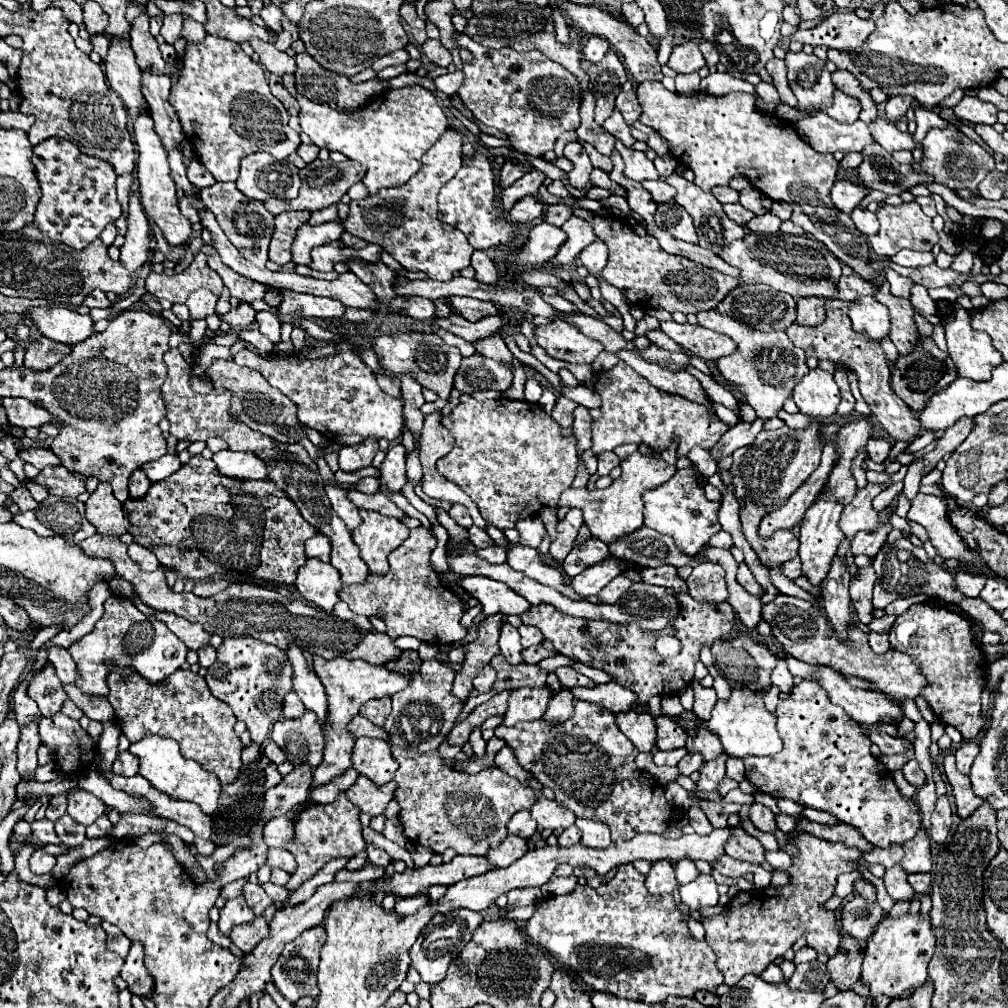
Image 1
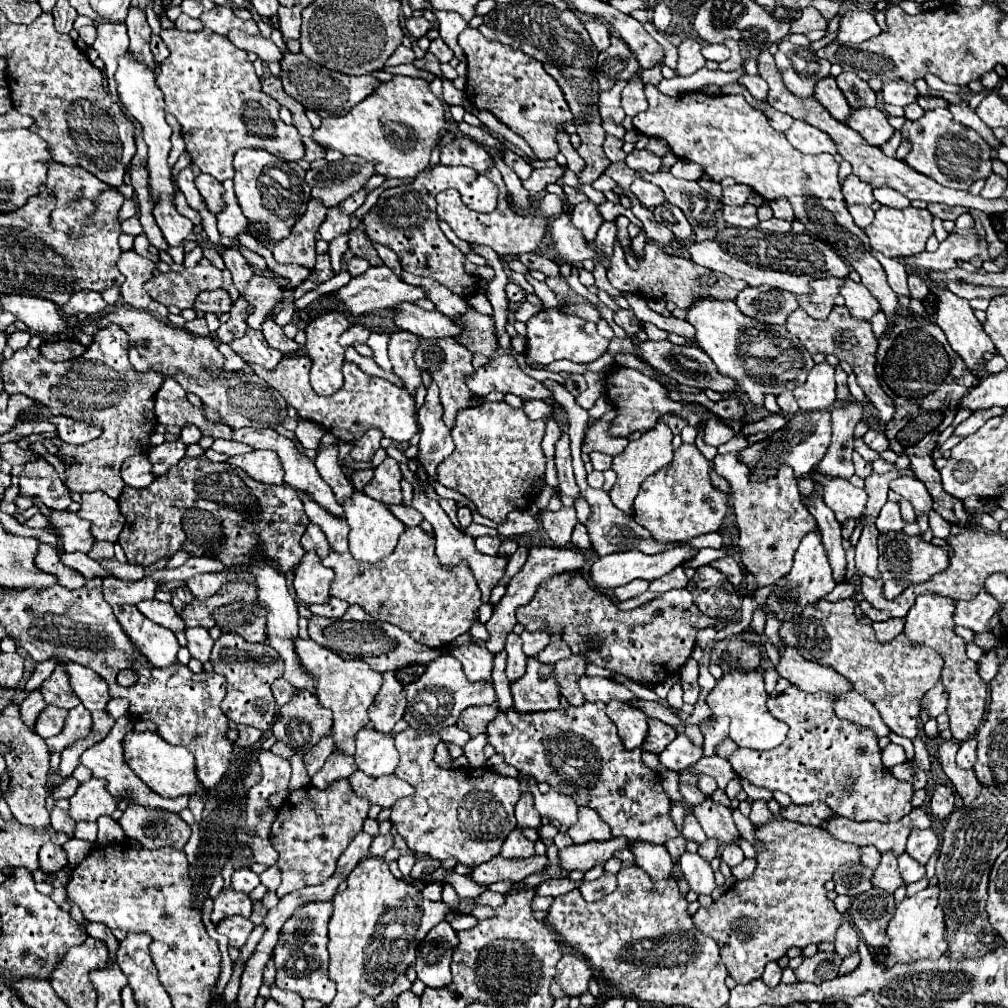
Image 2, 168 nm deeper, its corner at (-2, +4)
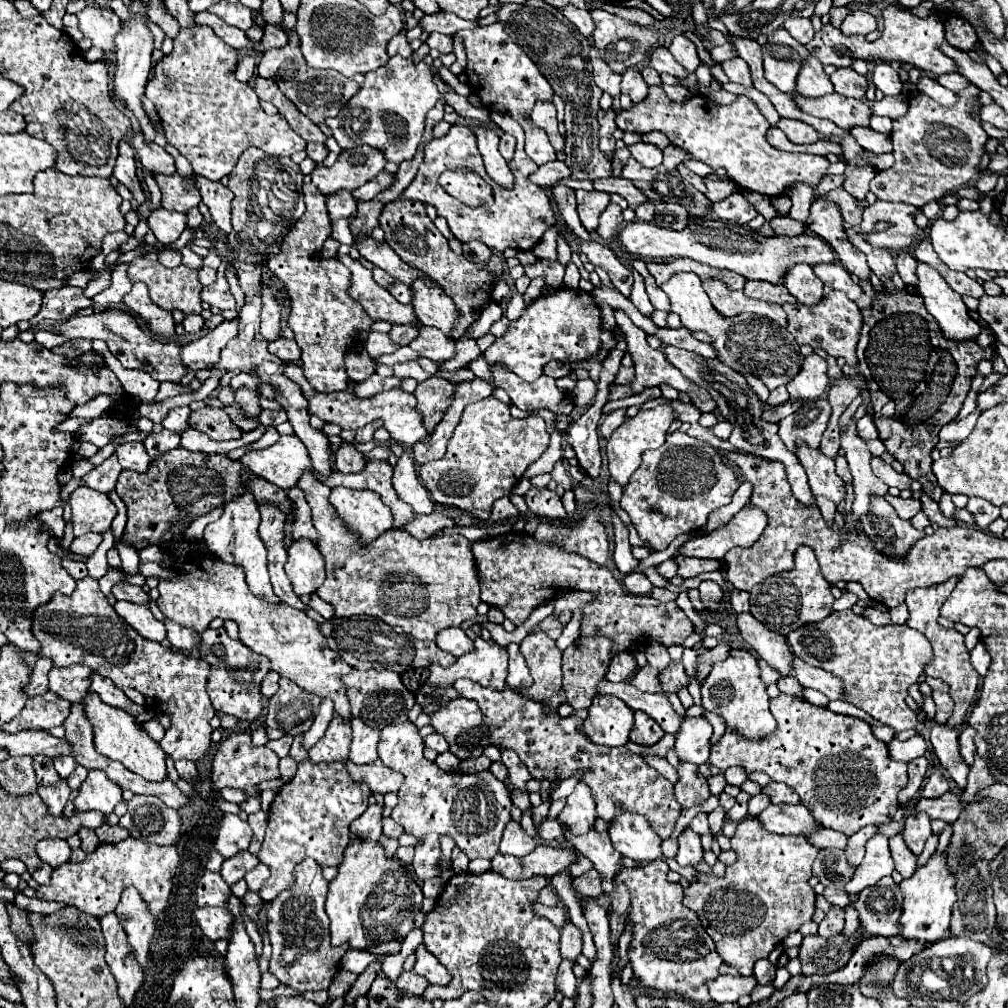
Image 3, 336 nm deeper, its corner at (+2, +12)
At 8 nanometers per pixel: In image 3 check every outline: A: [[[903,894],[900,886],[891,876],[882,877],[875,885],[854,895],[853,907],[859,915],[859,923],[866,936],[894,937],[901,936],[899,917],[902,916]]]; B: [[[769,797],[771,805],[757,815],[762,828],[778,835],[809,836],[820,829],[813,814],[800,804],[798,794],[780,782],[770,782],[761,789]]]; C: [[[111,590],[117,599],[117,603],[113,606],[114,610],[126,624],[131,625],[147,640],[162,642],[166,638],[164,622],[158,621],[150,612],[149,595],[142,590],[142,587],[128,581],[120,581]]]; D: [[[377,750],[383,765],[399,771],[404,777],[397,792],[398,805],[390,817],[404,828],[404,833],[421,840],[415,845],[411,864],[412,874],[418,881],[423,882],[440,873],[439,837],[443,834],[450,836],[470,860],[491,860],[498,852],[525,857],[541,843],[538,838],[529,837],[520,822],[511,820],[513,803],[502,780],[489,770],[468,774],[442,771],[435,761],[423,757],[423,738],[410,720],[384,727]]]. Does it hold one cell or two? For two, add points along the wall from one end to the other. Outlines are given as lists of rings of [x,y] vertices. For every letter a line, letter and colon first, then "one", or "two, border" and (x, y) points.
A: one
B: two, border (771, 804), (785, 803), (799, 804)
C: two, border (117, 601), (126, 600), (147, 604)
D: two, border (511, 820), (502, 831), (498, 845), (499, 851)

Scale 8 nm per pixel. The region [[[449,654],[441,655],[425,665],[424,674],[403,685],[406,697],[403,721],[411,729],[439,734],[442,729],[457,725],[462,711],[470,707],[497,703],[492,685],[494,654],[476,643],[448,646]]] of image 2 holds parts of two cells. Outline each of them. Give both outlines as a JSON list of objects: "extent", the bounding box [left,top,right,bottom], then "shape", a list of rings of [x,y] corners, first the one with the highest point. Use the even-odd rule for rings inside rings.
[{"extent":[448,642,494,684],"shape":[[[470,642],[460,646],[449,644],[448,649],[449,655],[460,661],[466,678],[470,682],[485,681],[492,684],[494,654],[486,647]]]},{"extent":[403,655,497,734],"shape":[[[441,655],[425,665],[424,674],[416,681],[403,685],[406,697],[403,721],[411,729],[439,734],[442,729],[457,725],[462,711],[470,707],[497,703],[494,686],[485,681],[470,682],[460,661],[452,655]]]}]

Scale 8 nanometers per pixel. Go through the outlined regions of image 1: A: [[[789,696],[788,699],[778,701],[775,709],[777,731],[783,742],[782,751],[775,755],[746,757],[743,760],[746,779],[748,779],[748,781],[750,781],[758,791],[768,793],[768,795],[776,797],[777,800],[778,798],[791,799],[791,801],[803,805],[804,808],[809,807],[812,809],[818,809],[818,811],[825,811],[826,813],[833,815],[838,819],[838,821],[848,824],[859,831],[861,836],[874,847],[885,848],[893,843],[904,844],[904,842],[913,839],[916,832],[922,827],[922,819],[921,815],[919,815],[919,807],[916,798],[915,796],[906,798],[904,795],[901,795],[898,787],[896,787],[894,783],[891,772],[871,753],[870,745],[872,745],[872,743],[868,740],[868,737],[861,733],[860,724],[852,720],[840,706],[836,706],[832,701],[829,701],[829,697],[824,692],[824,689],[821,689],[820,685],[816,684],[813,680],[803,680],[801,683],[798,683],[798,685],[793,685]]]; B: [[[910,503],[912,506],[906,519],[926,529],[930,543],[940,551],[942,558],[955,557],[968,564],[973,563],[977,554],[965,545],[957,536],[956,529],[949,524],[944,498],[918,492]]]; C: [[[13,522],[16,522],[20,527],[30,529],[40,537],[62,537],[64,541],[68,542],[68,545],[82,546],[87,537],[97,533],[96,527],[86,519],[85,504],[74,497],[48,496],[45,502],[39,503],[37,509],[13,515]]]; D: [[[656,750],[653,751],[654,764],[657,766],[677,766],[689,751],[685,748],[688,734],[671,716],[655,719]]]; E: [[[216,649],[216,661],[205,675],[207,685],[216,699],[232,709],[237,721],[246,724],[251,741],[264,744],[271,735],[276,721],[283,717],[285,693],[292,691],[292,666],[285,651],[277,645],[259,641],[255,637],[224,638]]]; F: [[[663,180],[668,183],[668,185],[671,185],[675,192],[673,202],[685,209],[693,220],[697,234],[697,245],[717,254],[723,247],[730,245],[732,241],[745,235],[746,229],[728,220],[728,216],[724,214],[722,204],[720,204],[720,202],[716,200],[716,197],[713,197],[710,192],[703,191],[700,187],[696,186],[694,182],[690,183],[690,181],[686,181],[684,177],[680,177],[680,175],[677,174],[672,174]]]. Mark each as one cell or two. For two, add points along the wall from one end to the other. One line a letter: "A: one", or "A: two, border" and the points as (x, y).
A: one
B: one
C: one
D: two, border (684, 747), (679, 746), (670, 750), (656, 749)
E: one
F: one

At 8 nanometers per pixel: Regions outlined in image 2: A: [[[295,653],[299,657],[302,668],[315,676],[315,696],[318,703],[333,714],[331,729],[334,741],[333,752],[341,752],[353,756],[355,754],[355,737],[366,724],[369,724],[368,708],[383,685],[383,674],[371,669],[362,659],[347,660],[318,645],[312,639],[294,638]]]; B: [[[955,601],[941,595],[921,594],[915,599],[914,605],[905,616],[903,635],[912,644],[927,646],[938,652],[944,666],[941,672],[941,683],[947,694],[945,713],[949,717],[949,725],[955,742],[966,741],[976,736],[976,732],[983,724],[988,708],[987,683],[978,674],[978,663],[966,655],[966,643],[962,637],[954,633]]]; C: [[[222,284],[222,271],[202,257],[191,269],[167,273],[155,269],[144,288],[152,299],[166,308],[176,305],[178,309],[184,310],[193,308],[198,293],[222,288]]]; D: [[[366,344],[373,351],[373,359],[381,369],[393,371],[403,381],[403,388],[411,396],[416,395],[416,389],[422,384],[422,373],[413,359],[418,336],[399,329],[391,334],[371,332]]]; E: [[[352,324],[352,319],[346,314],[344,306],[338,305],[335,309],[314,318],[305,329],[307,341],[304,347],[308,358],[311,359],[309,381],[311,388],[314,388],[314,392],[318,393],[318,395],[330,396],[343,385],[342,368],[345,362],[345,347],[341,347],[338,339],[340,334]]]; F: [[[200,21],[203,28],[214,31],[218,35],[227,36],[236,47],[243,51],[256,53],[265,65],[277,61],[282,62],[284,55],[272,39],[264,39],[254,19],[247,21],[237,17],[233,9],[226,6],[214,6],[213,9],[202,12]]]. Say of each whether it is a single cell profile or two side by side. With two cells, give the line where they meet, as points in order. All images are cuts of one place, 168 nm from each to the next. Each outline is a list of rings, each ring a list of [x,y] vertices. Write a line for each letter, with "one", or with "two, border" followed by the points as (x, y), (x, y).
A: one
B: one
C: one
D: two, border (389, 334), (386, 352), (393, 370)
E: one
F: two, border (226, 35), (233, 29), (238, 29), (252, 35), (259, 35)

